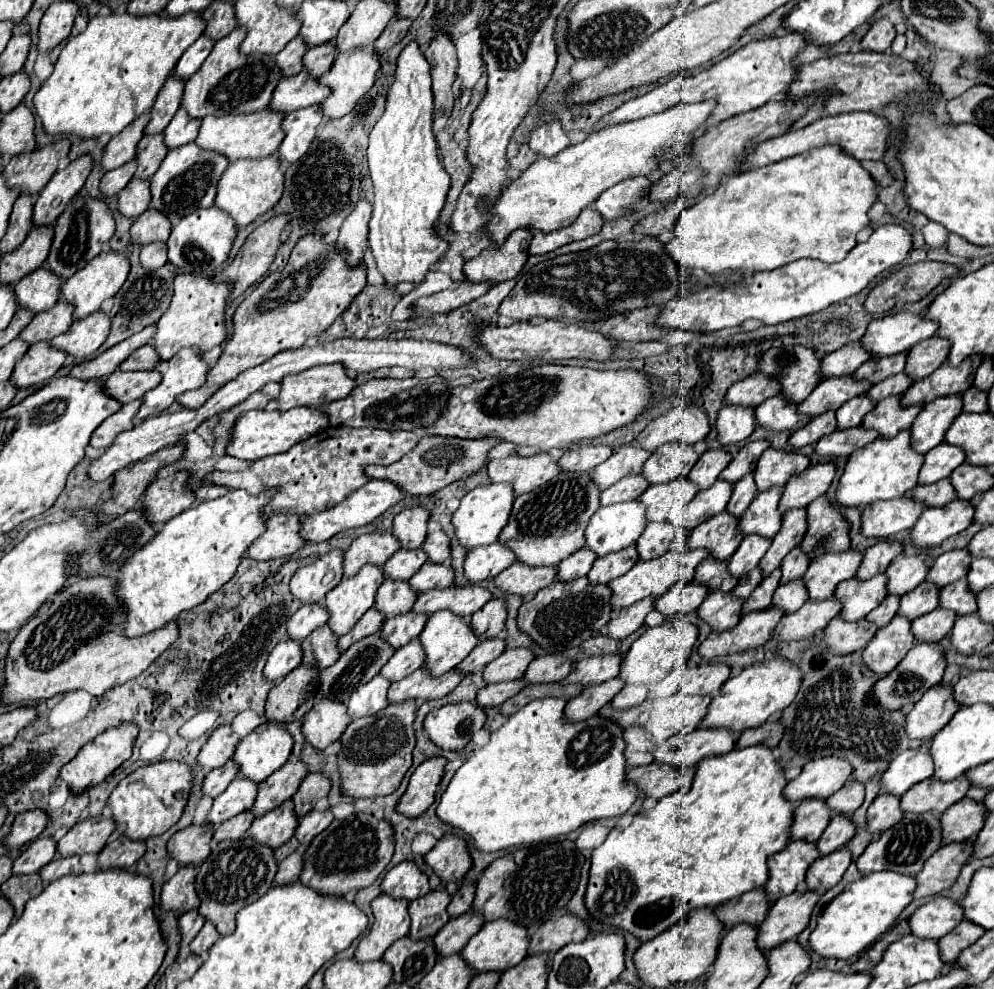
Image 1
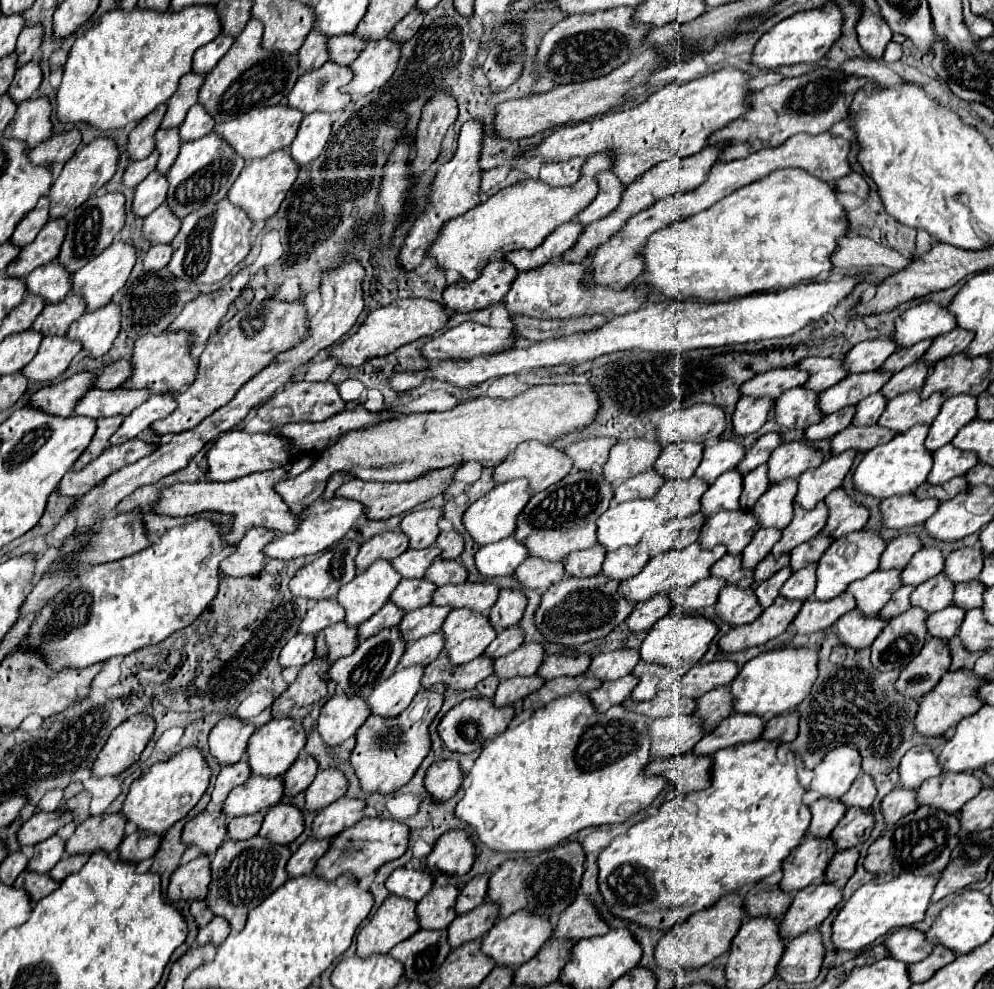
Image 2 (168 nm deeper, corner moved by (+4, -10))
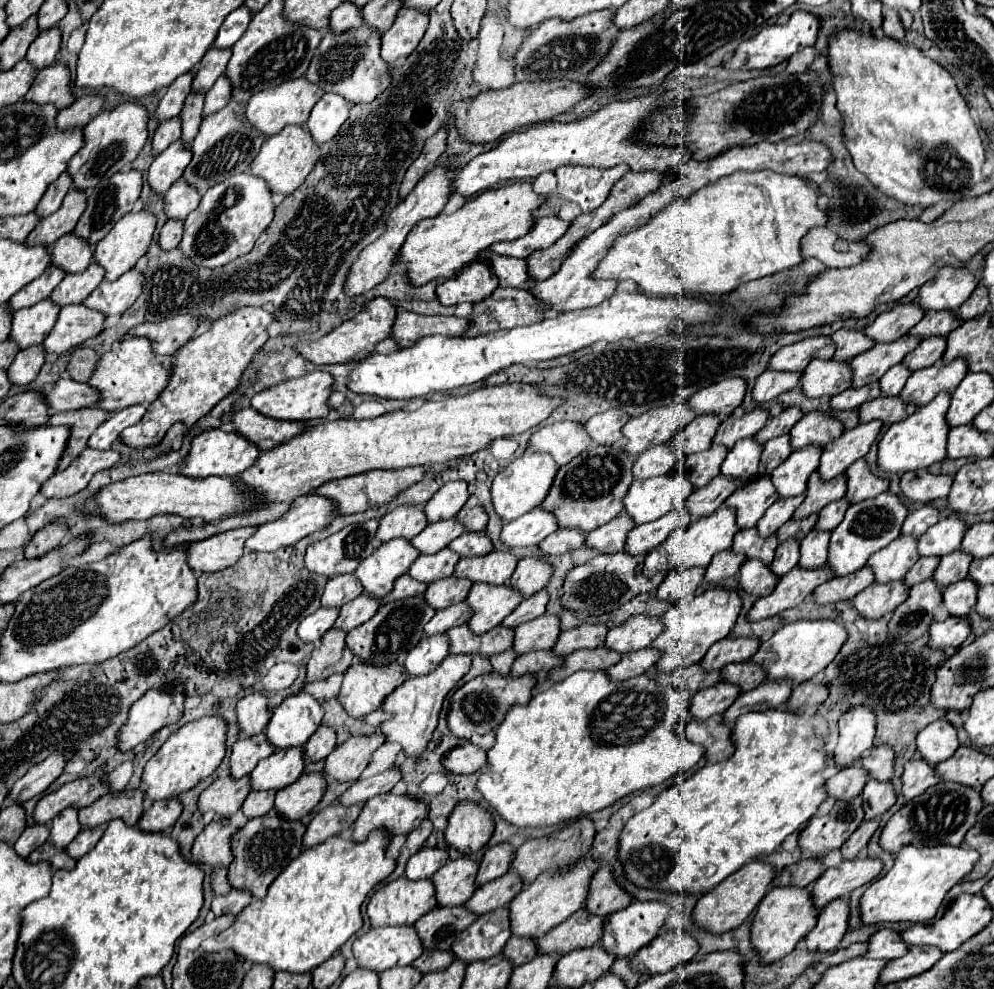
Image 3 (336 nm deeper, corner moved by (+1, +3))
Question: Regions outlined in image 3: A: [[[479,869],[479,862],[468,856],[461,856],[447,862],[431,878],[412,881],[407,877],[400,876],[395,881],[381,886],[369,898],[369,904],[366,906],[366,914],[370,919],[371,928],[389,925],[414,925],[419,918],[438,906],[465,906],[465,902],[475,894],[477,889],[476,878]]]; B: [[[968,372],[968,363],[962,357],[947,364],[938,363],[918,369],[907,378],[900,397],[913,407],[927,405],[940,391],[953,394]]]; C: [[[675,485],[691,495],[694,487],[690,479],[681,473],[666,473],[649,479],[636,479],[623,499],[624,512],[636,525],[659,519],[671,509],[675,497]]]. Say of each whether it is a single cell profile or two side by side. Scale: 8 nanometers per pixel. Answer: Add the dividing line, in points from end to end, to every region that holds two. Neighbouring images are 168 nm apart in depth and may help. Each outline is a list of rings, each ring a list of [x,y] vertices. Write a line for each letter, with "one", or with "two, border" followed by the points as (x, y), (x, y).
A: two, border (430, 878), (435, 892), (438, 905)
B: one
C: one

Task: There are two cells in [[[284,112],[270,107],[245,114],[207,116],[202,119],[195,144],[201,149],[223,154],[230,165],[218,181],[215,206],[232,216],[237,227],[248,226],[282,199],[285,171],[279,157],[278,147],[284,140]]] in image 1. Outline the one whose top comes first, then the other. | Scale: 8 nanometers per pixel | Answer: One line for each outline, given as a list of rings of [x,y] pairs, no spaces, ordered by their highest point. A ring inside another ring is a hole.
[[[270,107],[245,114],[228,114],[227,116],[207,116],[202,119],[195,144],[201,149],[223,154],[228,161],[245,161],[258,159],[277,153],[284,140],[284,112],[271,110]]]
[[[277,153],[254,160],[231,162],[218,181],[215,206],[232,216],[237,227],[248,226],[265,212],[274,209],[282,199],[284,183],[284,166]]]

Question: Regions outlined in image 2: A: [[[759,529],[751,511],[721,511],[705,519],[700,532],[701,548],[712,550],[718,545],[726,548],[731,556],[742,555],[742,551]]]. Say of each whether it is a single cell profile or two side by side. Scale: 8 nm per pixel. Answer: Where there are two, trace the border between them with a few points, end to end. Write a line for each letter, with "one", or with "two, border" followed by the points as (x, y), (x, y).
A: one

